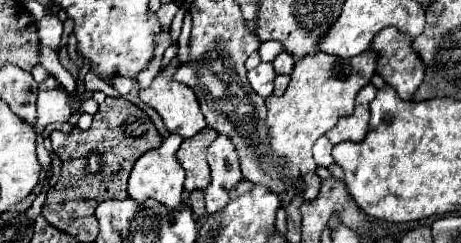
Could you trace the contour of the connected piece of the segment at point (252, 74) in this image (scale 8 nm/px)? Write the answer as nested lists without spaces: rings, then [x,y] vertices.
[[[260,62],[256,68],[248,70],[248,82],[254,88],[254,92],[260,94],[262,98],[272,94],[274,78],[276,78],[276,72],[274,72],[270,62]]]

